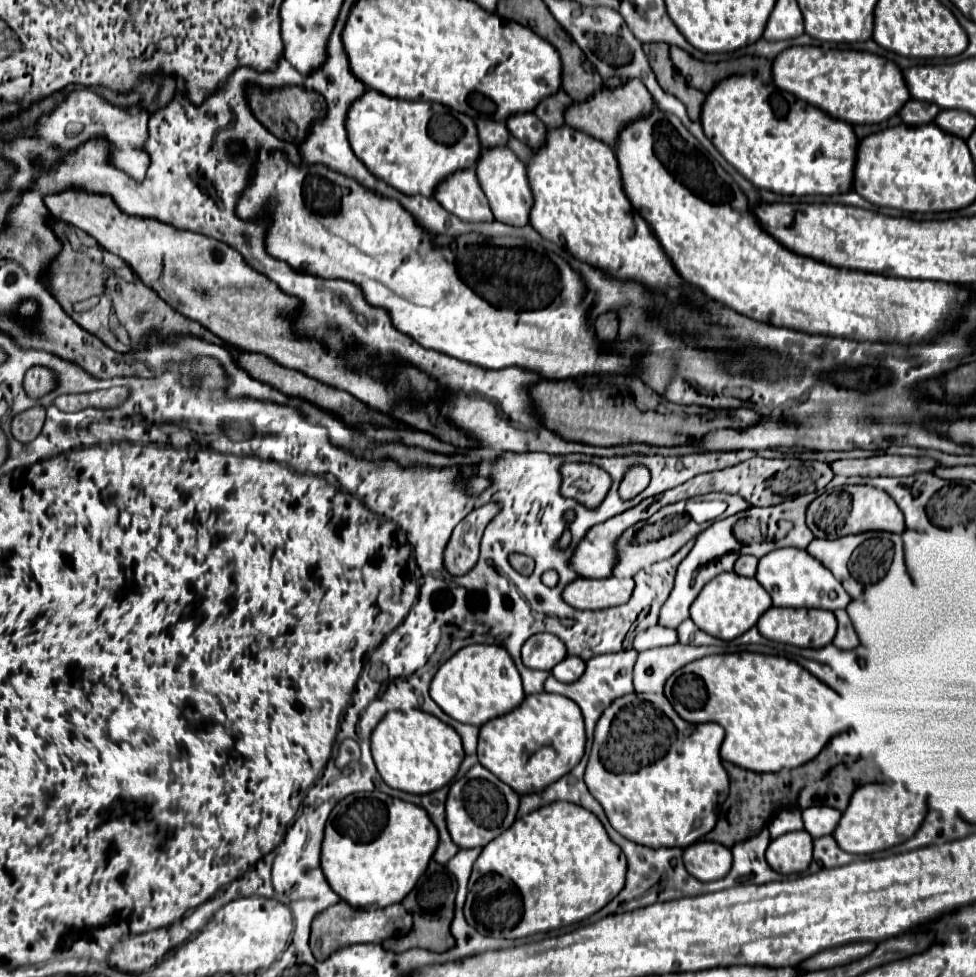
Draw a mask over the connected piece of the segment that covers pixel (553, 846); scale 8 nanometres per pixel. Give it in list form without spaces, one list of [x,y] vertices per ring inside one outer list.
[[[554,801],[516,819],[510,829],[490,841],[476,859],[474,869],[480,877],[468,893],[466,921],[482,935],[490,933],[494,937],[516,939],[546,933],[562,925],[574,925],[602,909],[624,887],[626,857],[618,845],[610,841],[594,813],[568,801]]]

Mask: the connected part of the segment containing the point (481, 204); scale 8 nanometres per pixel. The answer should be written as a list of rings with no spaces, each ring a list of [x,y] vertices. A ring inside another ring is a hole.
[[[474,167],[444,177],[434,189],[434,199],[464,221],[494,221],[486,195],[482,193]]]

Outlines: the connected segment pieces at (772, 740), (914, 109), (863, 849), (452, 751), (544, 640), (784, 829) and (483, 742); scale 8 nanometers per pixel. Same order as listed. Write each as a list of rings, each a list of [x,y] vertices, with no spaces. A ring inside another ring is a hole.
[[[724,653],[724,655],[708,655],[708,657],[702,657],[702,659],[698,659],[698,661],[692,661],[690,665],[686,665],[686,667],[682,667],[682,669],[678,669],[678,673],[674,673],[668,681],[666,681],[666,685],[664,685],[664,695],[666,695],[666,699],[670,701],[670,705],[674,707],[674,711],[684,719],[684,721],[688,721],[688,723],[718,723],[718,725],[722,725],[724,727],[724,731],[726,731],[726,745],[722,743],[722,751],[720,751],[720,757],[722,759],[726,759],[726,761],[732,761],[734,765],[738,765],[738,767],[744,767],[744,769],[750,769],[750,771],[758,771],[758,773],[772,773],[772,771],[780,771],[780,769],[794,769],[794,767],[800,767],[800,765],[804,765],[804,763],[808,763],[808,761],[812,761],[820,751],[822,751],[822,747],[834,737],[834,735],[838,735],[838,733],[842,733],[842,731],[846,731],[846,729],[836,729],[836,711],[840,711],[840,707],[838,709],[834,709],[834,705],[838,703],[838,693],[836,691],[832,691],[826,683],[822,683],[820,679],[816,679],[812,673],[808,673],[804,667],[800,667],[798,663],[794,663],[794,661],[788,661],[786,657],[774,657],[774,655],[760,655],[760,653]]]
[[[910,99],[906,101],[906,105],[902,107],[900,119],[906,125],[922,125],[922,123],[932,123],[934,117],[938,115],[938,105],[934,103],[926,103],[926,101],[918,101],[918,99]]]
[[[868,783],[860,785],[852,797],[848,807],[844,809],[832,837],[838,847],[846,853],[854,855],[870,855],[882,849],[890,849],[894,845],[910,839],[926,815],[926,801],[916,795],[910,795],[906,789],[898,789],[888,783]]]
[[[388,711],[370,737],[376,769],[386,785],[424,795],[450,783],[464,759],[460,735],[438,717],[424,711]]]
[[[536,633],[522,647],[522,661],[530,669],[550,671],[562,659],[566,659],[566,647],[550,633]]]
[[[800,809],[780,811],[778,817],[774,817],[774,821],[768,825],[770,839],[776,839],[776,837],[780,837],[784,833],[790,833],[790,831],[800,831],[800,829],[804,829]]]
[[[554,693],[526,695],[518,709],[480,727],[478,761],[518,795],[540,793],[574,769],[584,755],[584,719],[574,701]]]

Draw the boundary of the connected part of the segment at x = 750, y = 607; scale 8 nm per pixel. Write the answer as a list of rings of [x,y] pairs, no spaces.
[[[734,571],[720,573],[704,585],[690,607],[690,619],[708,635],[722,641],[732,641],[756,625],[758,617],[772,607],[772,599],[756,579],[746,579]]]

